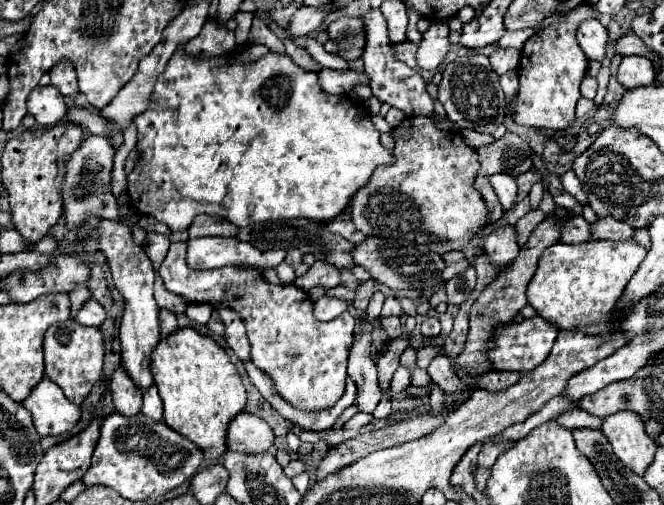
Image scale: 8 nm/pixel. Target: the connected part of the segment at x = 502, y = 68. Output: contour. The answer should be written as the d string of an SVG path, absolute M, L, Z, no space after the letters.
M498 48L492 56L490 56L490 62L492 62L492 68L498 72L498 74L506 74L508 70L516 70L518 64L520 64L520 50L516 48Z

